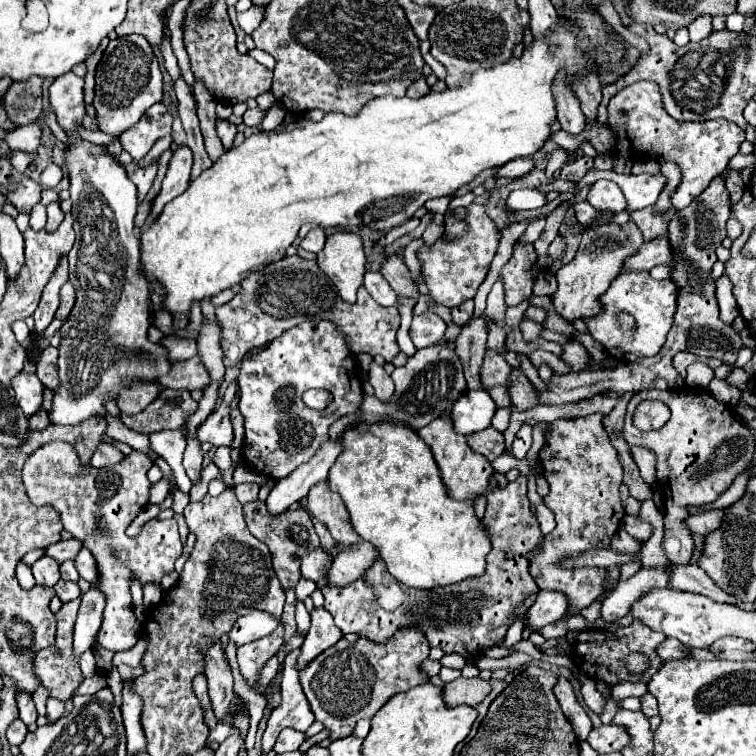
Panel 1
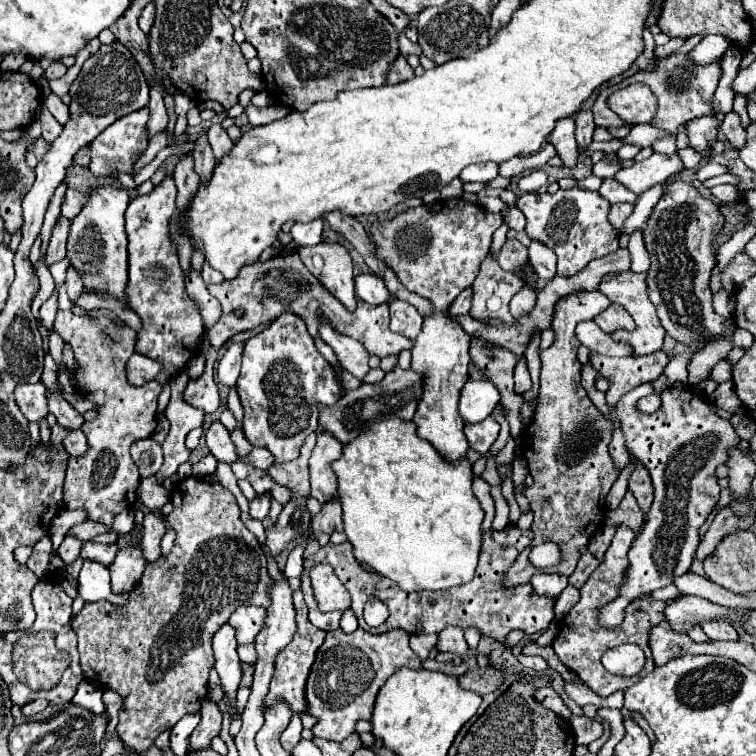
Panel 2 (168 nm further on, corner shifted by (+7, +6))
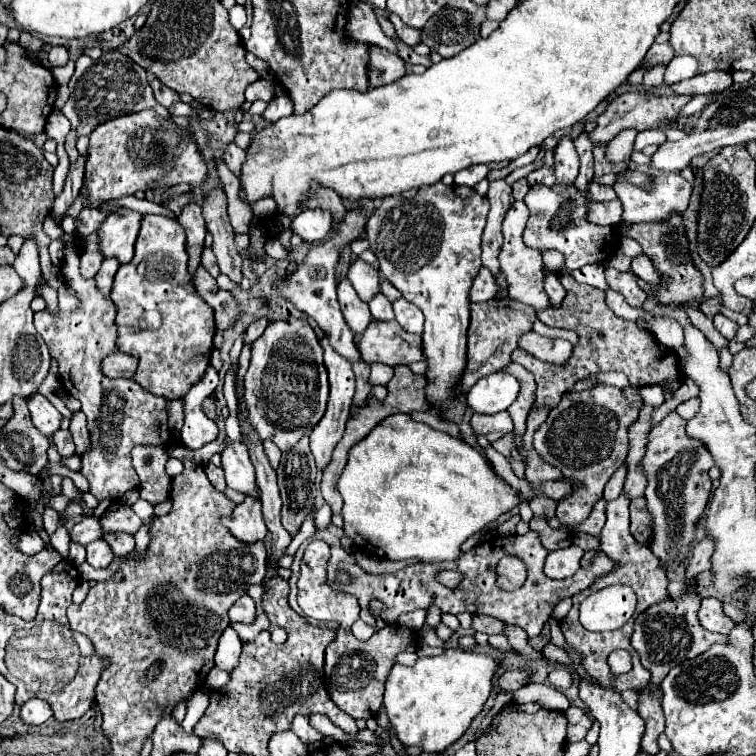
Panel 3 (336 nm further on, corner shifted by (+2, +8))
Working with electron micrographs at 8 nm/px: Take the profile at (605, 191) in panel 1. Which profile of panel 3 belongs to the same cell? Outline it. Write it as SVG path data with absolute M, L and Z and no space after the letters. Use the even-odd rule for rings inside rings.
M659 173L653 177L653 187L645 189L633 183L617 183L615 193L619 197L619 201L623 203L623 221L627 223L663 223L667 219L675 215L683 215L687 205L689 205L689 197L691 197L691 183L687 179L683 179L679 173Z

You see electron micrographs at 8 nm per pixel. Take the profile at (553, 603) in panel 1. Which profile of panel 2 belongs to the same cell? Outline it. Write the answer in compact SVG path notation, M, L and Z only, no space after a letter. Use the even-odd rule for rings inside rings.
M540 573L540 575L534 575L532 577L532 587L538 595L542 597L558 597L566 585L568 585L568 577L564 575L546 575L546 573Z

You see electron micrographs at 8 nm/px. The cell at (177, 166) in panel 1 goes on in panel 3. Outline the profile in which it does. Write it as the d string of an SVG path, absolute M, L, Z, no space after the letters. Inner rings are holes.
M145 215L135 243L135 257L131 263L119 267L109 295L117 307L119 351L139 359L133 381L165 399L183 399L203 379L217 331L211 307L203 303L191 285L187 259L183 227L165 215ZM147 311L161 315L159 329L143 327L143 315Z

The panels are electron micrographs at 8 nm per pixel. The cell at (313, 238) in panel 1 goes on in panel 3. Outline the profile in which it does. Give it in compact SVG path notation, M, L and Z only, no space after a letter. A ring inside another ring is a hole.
M303 209L303 213L297 215L293 221L293 231L309 243L319 243L327 239L327 235L331 233L331 223L333 223L333 215L329 211Z

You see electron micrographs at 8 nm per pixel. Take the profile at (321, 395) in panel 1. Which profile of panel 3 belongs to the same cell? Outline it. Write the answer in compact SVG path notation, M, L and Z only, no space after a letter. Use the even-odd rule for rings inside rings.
M245 499L239 503L229 517L223 519L223 525L235 535L239 541L257 543L267 535L267 527L261 521L261 505L257 499Z

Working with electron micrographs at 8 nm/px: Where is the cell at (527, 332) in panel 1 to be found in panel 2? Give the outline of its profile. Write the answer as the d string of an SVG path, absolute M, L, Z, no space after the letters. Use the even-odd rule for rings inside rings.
M524 286L510 301L510 312L515 318L527 315L534 308L537 300L535 290Z

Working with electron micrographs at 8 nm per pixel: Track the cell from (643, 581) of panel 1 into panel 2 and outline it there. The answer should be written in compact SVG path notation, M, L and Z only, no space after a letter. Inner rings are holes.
M644 383L626 393L612 409L612 415L618 419L624 433L628 453L636 457L652 477L654 503L644 529L638 533L628 551L630 569L626 569L626 581L622 581L618 597L600 611L600 623L606 627L616 627L624 619L624 607L634 601L634 597L652 593L658 587L666 587L676 577L690 571L700 543L698 531L720 499L716 467L722 465L728 457L728 451L740 443L732 423L722 419L716 413L718 407L706 397L700 397L702 393L696 387L666 387L660 393L662 405L656 413L638 413L636 401L642 395L652 393L654 387Z

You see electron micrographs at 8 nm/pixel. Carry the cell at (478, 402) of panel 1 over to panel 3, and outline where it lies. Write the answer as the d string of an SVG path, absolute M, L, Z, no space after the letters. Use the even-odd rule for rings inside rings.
M497 371L491 375L485 375L471 387L467 393L467 403L475 413L493 415L499 411L505 411L519 395L519 381L515 375L507 371Z

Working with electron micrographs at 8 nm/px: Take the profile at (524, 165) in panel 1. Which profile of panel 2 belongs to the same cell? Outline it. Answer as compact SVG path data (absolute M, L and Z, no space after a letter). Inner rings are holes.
M482 163L482 165L470 165L470 167L466 167L460 173L460 179L464 183L468 183L468 181L482 181L482 183L486 183L486 181L494 179L496 175L498 175L498 165L494 165L494 163Z

